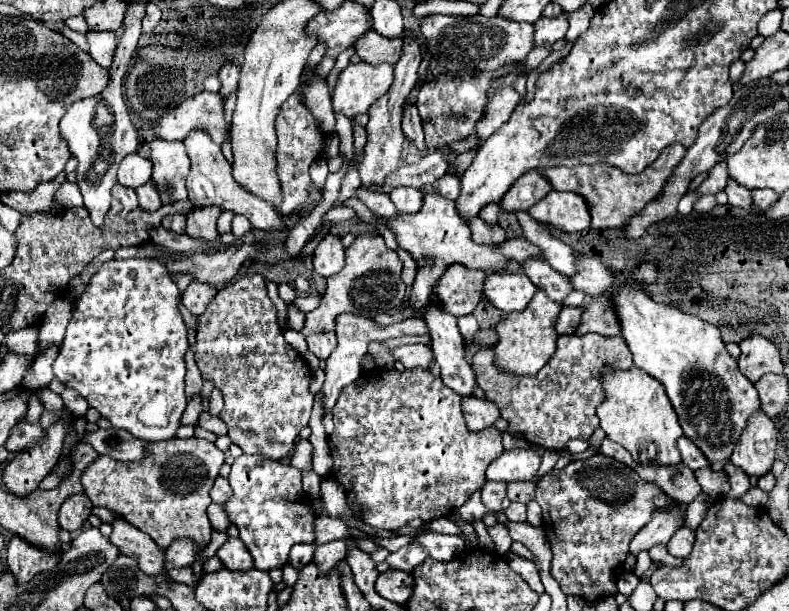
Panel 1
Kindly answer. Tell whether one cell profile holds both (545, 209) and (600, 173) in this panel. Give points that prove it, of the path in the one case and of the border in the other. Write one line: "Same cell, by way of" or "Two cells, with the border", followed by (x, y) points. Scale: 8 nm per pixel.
Two cells, with the border (553, 189), (559, 191), (575, 192), (576, 194), (582, 195), (586, 199), (586, 202), (588, 202), (588, 206), (590, 209), (591, 227)

